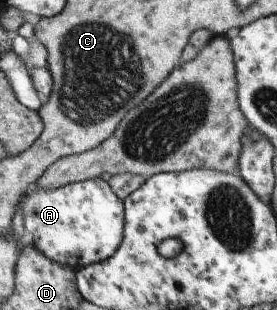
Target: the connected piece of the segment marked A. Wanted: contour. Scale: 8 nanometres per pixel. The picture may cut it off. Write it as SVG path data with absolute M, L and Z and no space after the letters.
M100 177L90 178L79 182L69 183L55 190L43 190L30 186L25 192L26 196L18 198L17 210L21 212L21 220L25 230L33 236L33 247L37 248L45 258L65 264L73 268L75 273L85 265L101 262L109 258L119 248L123 236L124 208L121 200L111 192L109 185Z

